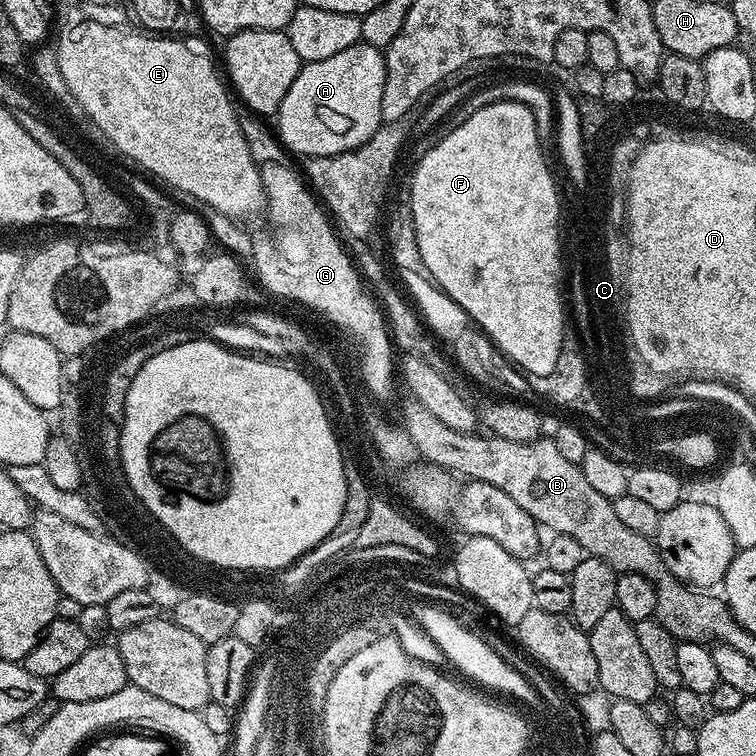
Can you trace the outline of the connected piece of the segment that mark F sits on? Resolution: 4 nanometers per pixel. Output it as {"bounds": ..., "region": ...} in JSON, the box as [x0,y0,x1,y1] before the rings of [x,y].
{"bounds":[410,102,562,376],"region":[[[494,102],[481,104],[475,110],[469,111],[466,122],[457,128],[447,129],[444,137],[421,158],[412,172],[412,200],[410,207],[414,218],[414,230],[418,234],[418,250],[422,250],[422,262],[425,272],[440,276],[440,284],[465,304],[476,327],[484,335],[496,343],[501,352],[510,358],[520,360],[524,368],[532,368],[535,376],[550,375],[556,368],[561,367],[556,360],[556,348],[562,348],[560,331],[557,322],[560,320],[560,296],[556,292],[556,192],[552,192],[552,180],[548,180],[548,172],[544,172],[547,163],[546,152],[536,152],[536,141],[542,137],[533,132],[532,116],[524,112],[524,108],[516,108],[516,104]]]}

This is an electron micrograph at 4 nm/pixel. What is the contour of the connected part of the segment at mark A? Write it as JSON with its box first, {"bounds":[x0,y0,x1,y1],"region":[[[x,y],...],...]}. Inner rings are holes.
{"bounds":[274,43,386,158],"region":[[[366,43],[346,46],[322,62],[301,67],[298,78],[290,82],[286,98],[274,123],[280,127],[279,143],[284,143],[300,158],[333,156],[362,146],[381,126],[382,90],[386,86],[386,62],[381,49]]]}

